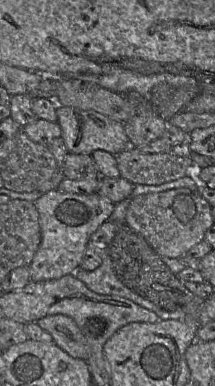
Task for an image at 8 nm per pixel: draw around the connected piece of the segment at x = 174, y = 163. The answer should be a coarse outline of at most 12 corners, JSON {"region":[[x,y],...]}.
{"region":[[115,155],[120,177],[135,185],[161,185],[183,177],[199,181],[190,157]]}

